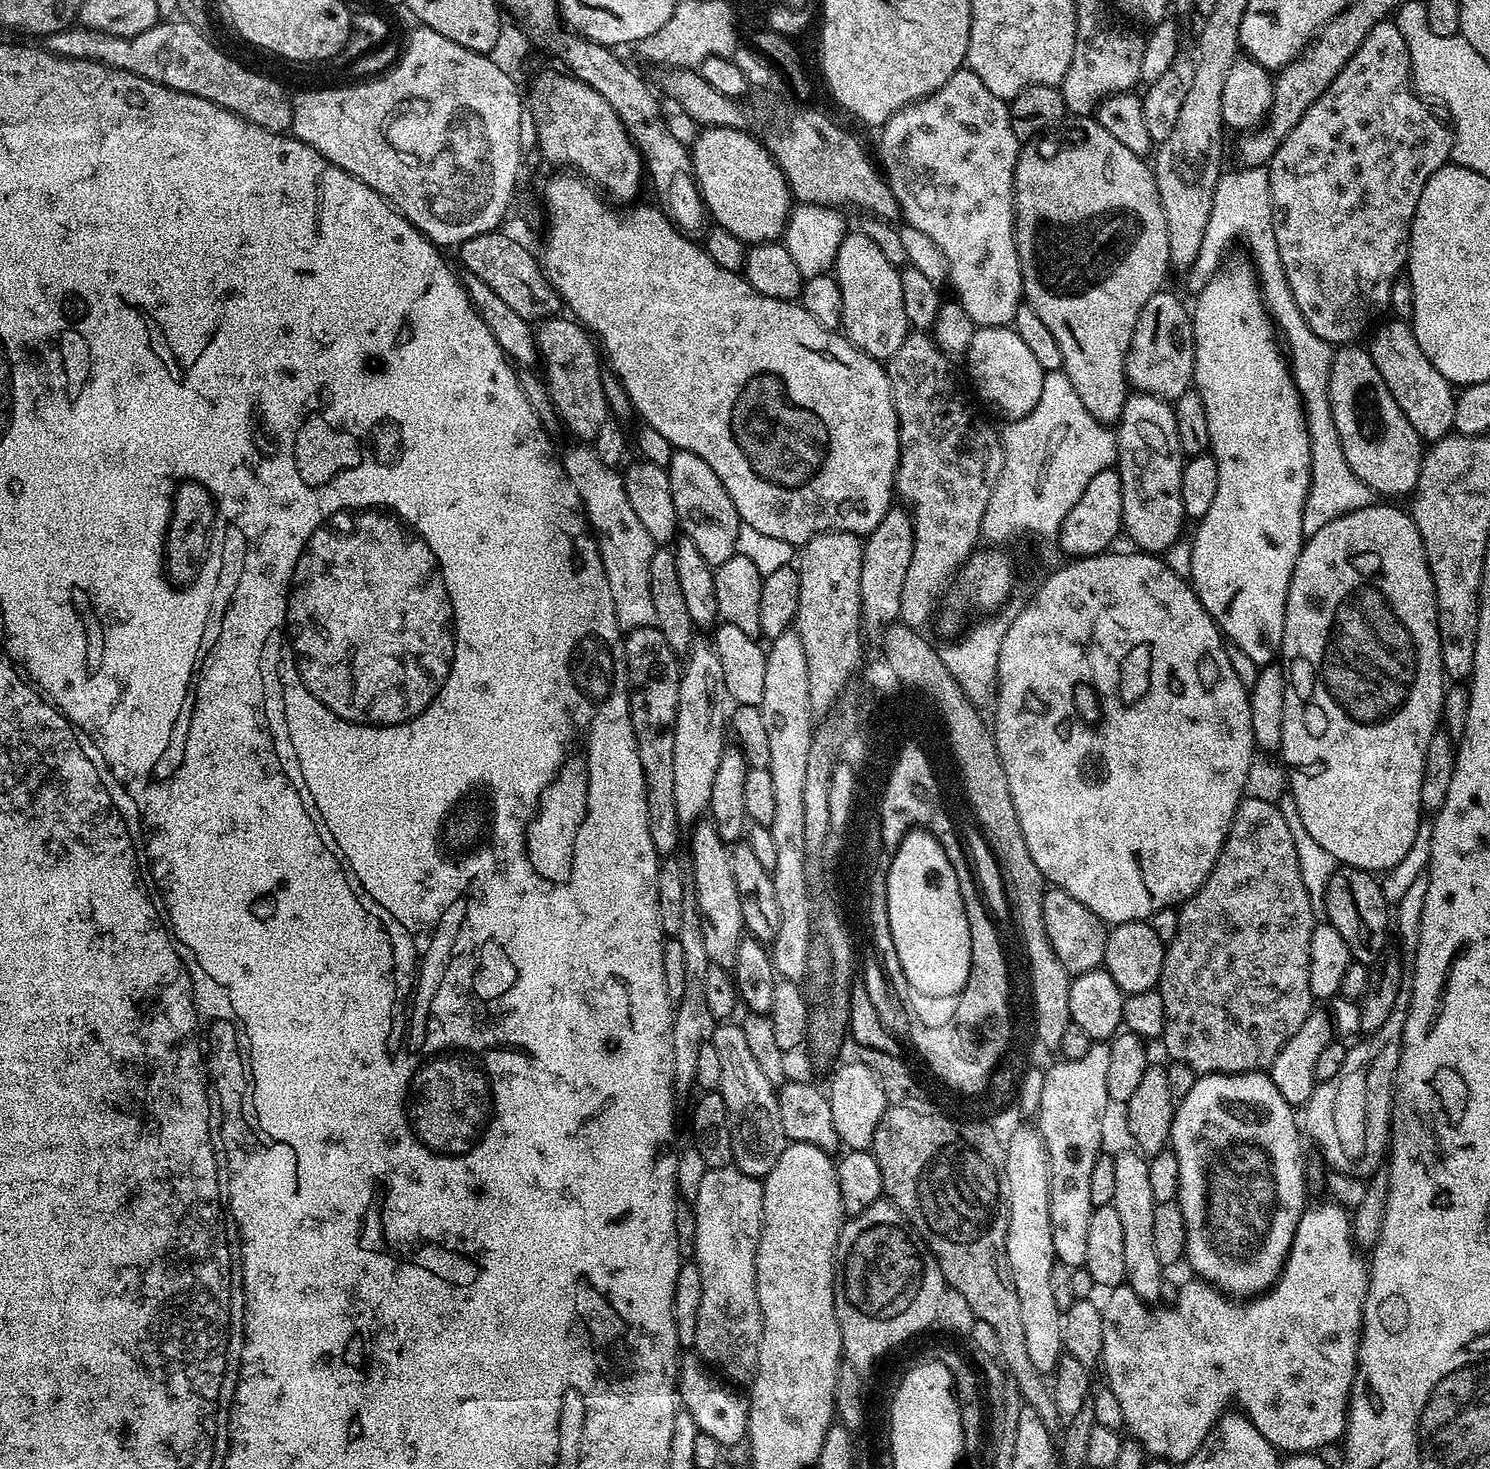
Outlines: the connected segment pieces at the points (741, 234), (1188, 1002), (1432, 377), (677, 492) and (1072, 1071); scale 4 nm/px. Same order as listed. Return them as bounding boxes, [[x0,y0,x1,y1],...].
[[690,128,790,245],[1158,796,1317,1074],[1366,318,1456,441],[668,449,741,568],[1038,1042,1110,1269]]

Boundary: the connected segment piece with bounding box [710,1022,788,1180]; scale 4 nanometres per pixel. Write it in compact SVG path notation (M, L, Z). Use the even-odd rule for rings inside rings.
M722 1022L713 1027L710 1034L710 1042L718 1052L718 1059L721 1061L721 1079L718 1091L723 1096L727 1108L727 1122L731 1130L731 1152L733 1165L742 1170L744 1174L756 1179L763 1179L774 1168L774 1163L782 1154L788 1143L787 1136L782 1128L782 1118L778 1109L775 1085L769 1082L766 1074L759 1069L750 1046L747 1045L746 1034L736 1022Z

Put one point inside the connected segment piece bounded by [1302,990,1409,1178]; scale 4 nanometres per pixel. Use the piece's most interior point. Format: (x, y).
(1349, 1116)

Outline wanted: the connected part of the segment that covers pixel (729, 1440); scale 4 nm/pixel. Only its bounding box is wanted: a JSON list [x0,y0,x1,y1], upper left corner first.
[677,1352,749,1448]

